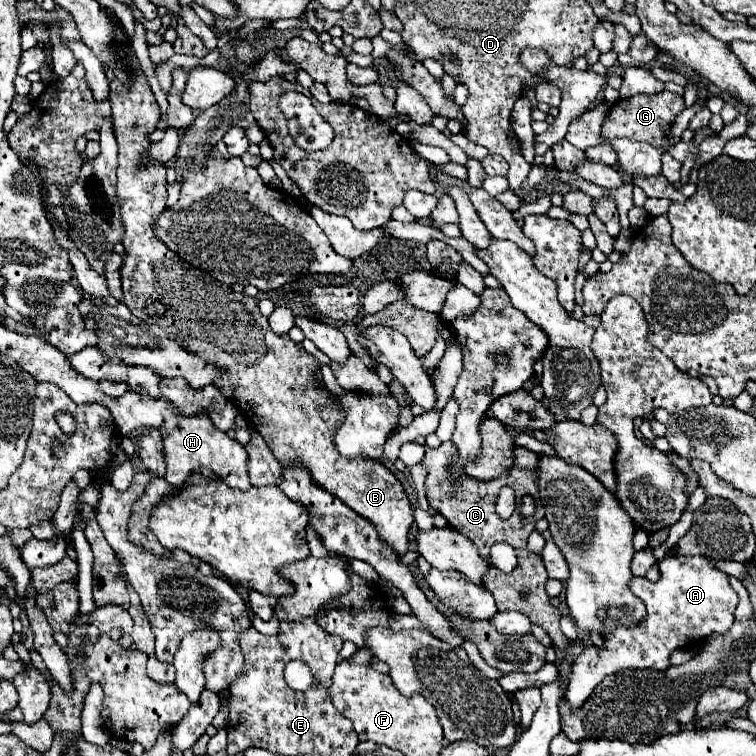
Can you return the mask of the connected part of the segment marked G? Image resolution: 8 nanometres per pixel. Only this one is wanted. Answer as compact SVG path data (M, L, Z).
M660 92L658 96L632 96L630 100L618 100L610 112L606 114L606 120L602 124L602 136L608 140L616 138L628 138L636 142L648 142L652 146L662 148L666 144L666 134L670 126L674 124L676 116L684 110L684 98L672 94L672 92Z

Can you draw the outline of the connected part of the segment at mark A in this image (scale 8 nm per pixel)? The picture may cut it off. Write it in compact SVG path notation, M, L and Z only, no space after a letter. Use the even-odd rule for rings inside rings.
M666 556L660 566L660 580L648 582L634 576L630 590L644 600L646 618L640 626L622 626L608 616L606 608L598 610L598 620L606 624L602 630L602 646L588 646L572 666L566 698L572 708L580 708L594 688L610 674L620 670L668 670L670 654L688 648L690 642L724 634L734 624L738 594L728 584L728 576L716 570L706 556Z

